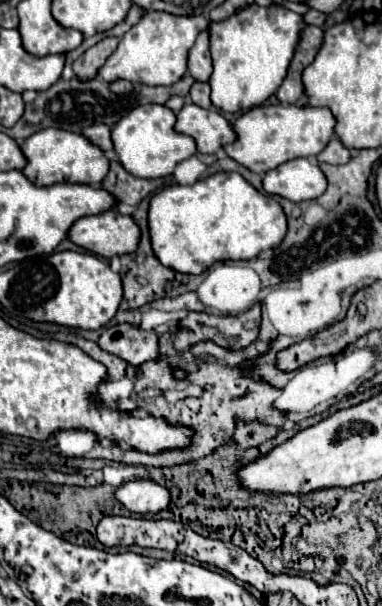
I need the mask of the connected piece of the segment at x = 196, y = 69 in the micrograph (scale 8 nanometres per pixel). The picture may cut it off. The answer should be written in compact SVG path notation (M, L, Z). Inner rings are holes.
M200 32L188 54L188 72L198 82L208 82L212 76L212 58L208 50L208 32Z

